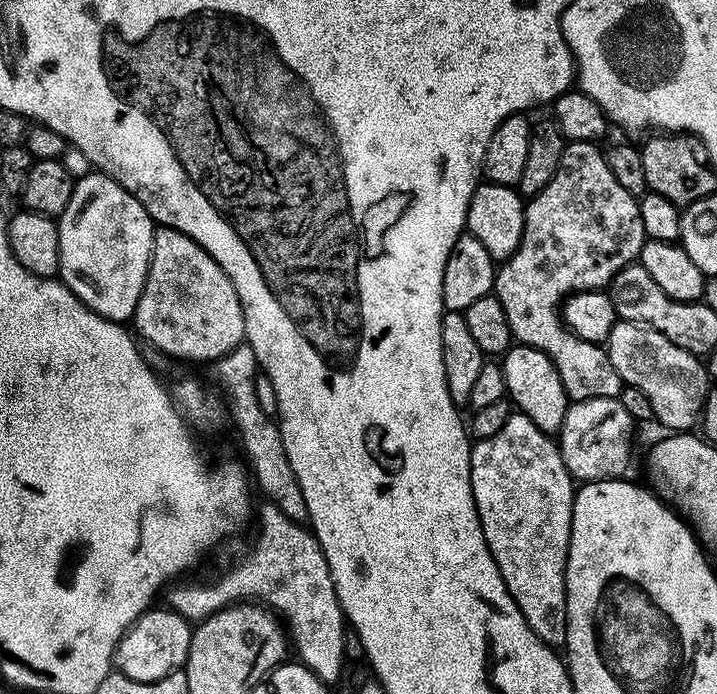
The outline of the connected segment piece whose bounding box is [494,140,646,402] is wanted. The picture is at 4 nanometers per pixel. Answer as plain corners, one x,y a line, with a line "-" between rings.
573,140
565,143
562,162
554,170
554,178
537,196
524,205
524,229
518,250
508,261
496,268
494,294
506,310
513,337
519,343
542,350
554,362
566,386
569,401
590,398
619,397
622,381
601,345
578,338
564,326
562,305
573,292
590,292
603,289
612,283
614,274
639,257
646,239
642,214
637,197
630,195
606,166
606,158
599,143
591,140

